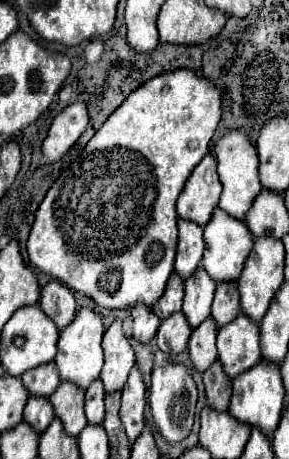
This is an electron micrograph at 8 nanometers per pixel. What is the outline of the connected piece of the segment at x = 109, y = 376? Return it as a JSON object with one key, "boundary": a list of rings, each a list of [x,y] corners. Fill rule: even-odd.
{"boundary":[[[115,320],[103,336],[105,364],[101,370],[101,380],[105,384],[105,392],[123,390],[129,370],[135,364],[133,348],[129,344],[129,338],[123,334],[121,326],[123,326],[123,320]]]}

